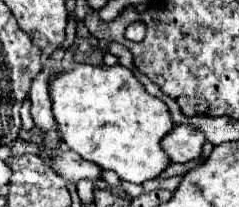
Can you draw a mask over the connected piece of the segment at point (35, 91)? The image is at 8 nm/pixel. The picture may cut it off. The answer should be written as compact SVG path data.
M45 65L41 73L33 79L31 85L31 119L37 129L41 129L43 135L51 133L57 129L57 121L51 113L51 97L49 97L49 79L53 75L53 69Z

